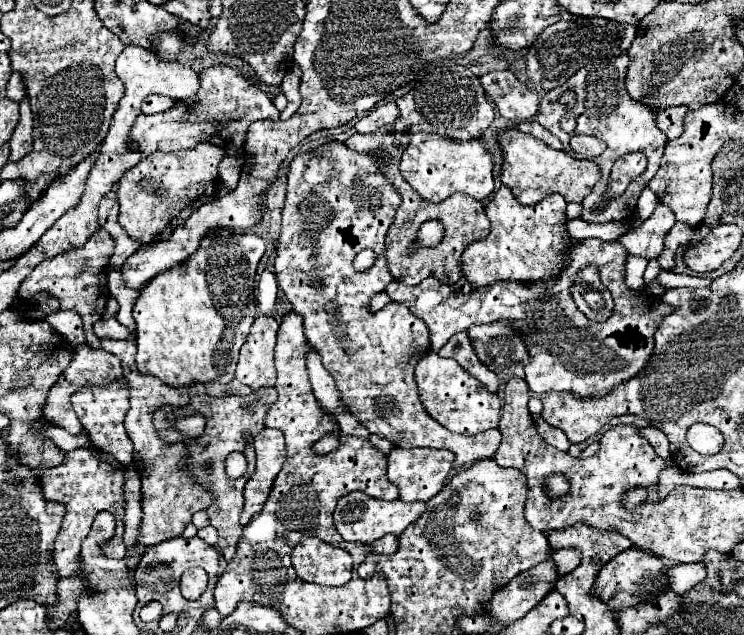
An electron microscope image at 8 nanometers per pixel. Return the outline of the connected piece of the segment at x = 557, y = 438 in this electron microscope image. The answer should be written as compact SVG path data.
M538 415L538 419L534 419L534 423L536 423L536 429L542 435L542 439L546 439L546 443L556 447L558 451L568 451L570 441L566 439L566 435L562 431L558 431L556 427L550 427L540 415Z

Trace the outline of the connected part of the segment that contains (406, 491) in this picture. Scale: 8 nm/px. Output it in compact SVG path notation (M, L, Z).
M394 447L388 455L388 479L400 489L402 501L408 501L408 503L428 501L444 487L444 479L452 469L452 461L454 461L454 455L450 451Z

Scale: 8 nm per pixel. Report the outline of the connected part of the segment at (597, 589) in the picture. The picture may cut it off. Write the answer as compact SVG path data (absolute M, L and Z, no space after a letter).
M632 547L630 551L618 553L614 559L610 559L600 569L600 573L594 581L594 595L600 601L604 601L612 611L618 611L622 607L634 607L638 603L644 603L644 601L658 597L660 593L666 591L664 587L668 583L670 583L670 579L666 577L666 567L664 567L662 559Z

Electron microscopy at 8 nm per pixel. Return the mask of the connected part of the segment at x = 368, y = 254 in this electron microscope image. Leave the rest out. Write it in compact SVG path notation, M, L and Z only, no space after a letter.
M364 249L354 257L354 269L356 271L366 271L375 262L376 254L371 249Z

